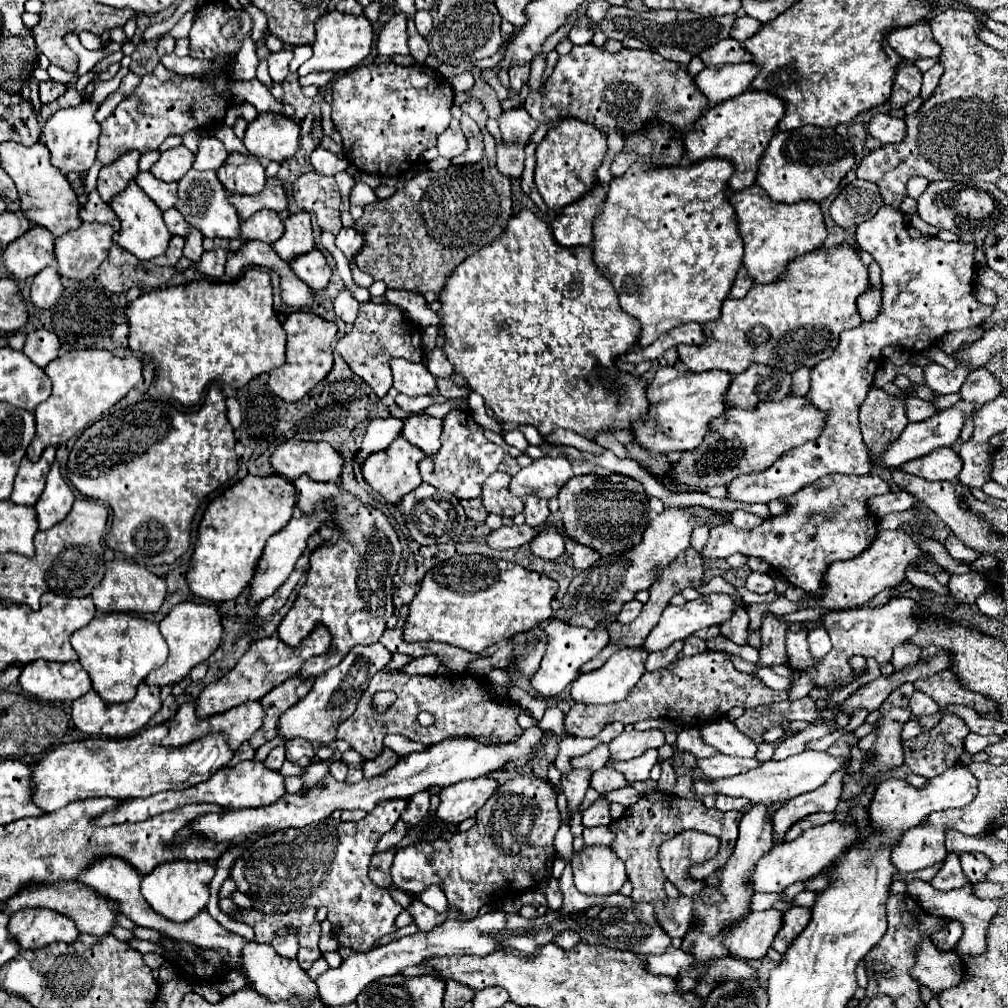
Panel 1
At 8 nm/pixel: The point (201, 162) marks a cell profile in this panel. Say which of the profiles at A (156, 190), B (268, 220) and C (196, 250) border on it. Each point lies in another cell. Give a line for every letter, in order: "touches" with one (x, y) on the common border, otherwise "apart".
A: apart
B: apart
C: apart

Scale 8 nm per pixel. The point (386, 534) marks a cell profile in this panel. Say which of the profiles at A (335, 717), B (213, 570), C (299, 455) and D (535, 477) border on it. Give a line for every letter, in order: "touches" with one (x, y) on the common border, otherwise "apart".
A: touches (345, 656)
B: touches (295, 495)
C: touches (314, 479)
D: apart

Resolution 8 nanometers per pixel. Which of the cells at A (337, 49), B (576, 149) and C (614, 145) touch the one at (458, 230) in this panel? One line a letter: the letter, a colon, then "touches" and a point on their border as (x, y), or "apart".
A: apart
B: apart
C: apart

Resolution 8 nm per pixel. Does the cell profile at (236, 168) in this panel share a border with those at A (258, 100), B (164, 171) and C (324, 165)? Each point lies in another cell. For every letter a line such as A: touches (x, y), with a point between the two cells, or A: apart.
A: apart
B: apart
C: apart

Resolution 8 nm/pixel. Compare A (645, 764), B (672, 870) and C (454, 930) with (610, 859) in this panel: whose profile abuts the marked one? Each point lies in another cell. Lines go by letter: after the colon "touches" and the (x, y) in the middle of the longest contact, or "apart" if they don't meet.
A: apart
B: apart
C: touches (592, 894)

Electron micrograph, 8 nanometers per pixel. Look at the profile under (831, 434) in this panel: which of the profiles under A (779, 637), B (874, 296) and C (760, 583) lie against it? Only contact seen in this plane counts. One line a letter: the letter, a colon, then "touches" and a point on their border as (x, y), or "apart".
A: apart
B: touches (880, 309)
C: apart

